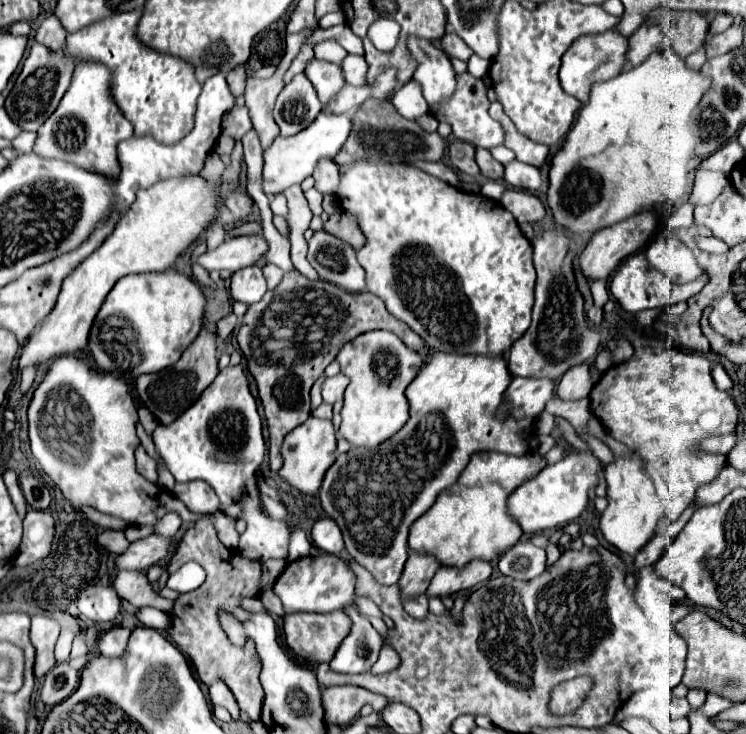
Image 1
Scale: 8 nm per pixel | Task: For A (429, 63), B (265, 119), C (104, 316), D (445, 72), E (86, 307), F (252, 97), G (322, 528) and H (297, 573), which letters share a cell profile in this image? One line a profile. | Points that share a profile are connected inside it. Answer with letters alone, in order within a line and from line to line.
A D
B F
C
E
G
H

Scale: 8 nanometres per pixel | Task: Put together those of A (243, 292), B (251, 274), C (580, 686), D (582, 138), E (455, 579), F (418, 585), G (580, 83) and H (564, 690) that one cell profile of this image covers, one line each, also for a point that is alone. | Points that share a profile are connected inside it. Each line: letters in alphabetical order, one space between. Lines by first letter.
A B
C H
D
E
F
G

